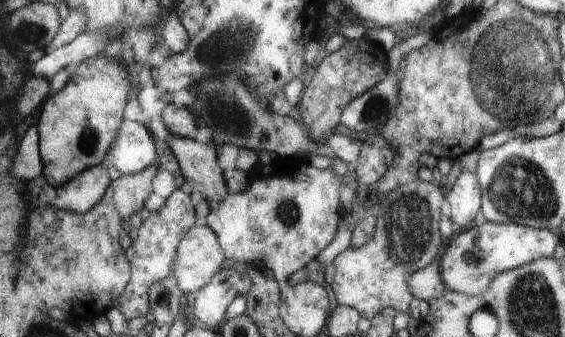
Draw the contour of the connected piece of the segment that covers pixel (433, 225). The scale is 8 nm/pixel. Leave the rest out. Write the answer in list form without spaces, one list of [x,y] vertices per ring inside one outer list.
[[[414,179],[412,182],[403,184],[393,188],[386,196],[383,196],[376,205],[376,227],[373,228],[373,234],[369,240],[362,246],[352,248],[348,247],[340,254],[337,254],[332,260],[333,276],[331,283],[326,283],[335,295],[337,305],[344,305],[353,308],[359,317],[370,321],[377,312],[381,312],[383,308],[391,308],[395,311],[407,313],[412,295],[407,290],[409,278],[424,268],[429,262],[432,262],[444,245],[440,241],[438,232],[438,223],[443,214],[443,194],[437,186],[433,186],[430,182],[422,182]]]

